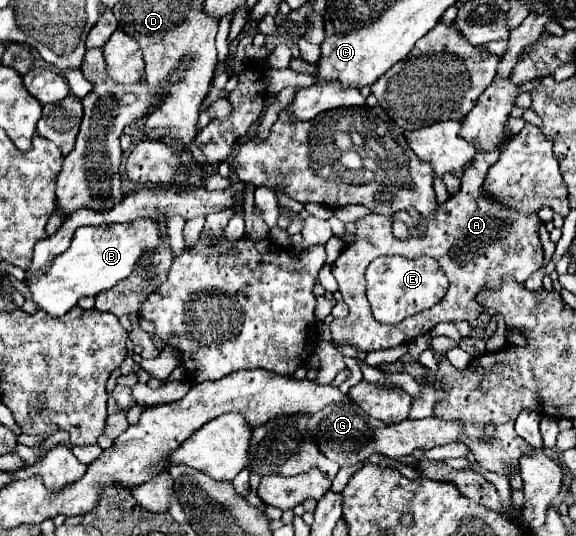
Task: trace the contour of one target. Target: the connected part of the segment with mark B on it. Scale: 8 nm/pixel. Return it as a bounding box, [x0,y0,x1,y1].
[26,219,160,317]

